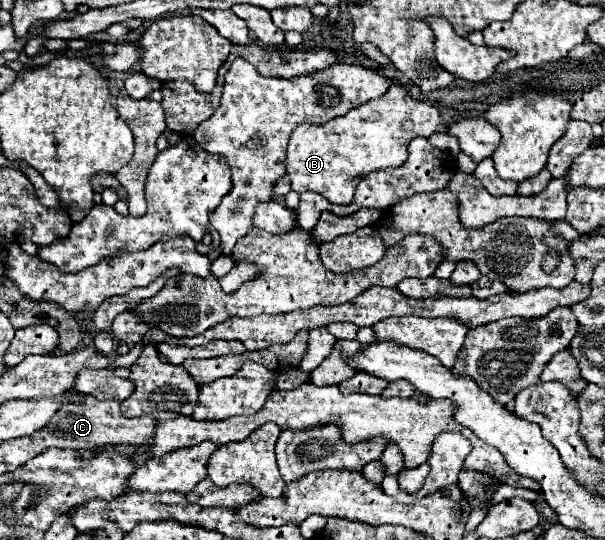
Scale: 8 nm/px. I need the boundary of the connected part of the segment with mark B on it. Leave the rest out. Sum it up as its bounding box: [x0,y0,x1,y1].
[286,84,447,204]

